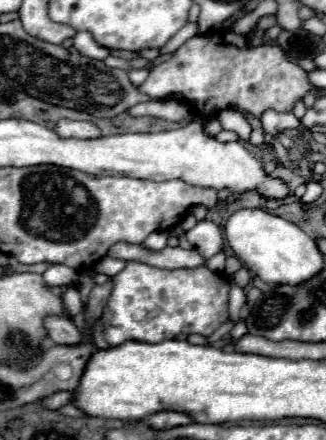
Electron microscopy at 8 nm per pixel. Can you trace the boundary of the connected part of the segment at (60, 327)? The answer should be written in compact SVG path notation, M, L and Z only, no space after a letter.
M47 315L43 319L43 325L45 325L45 331L49 335L49 339L53 343L67 343L67 345L73 345L81 339L81 333L79 329L71 323L71 319L67 317L61 317L61 315Z

